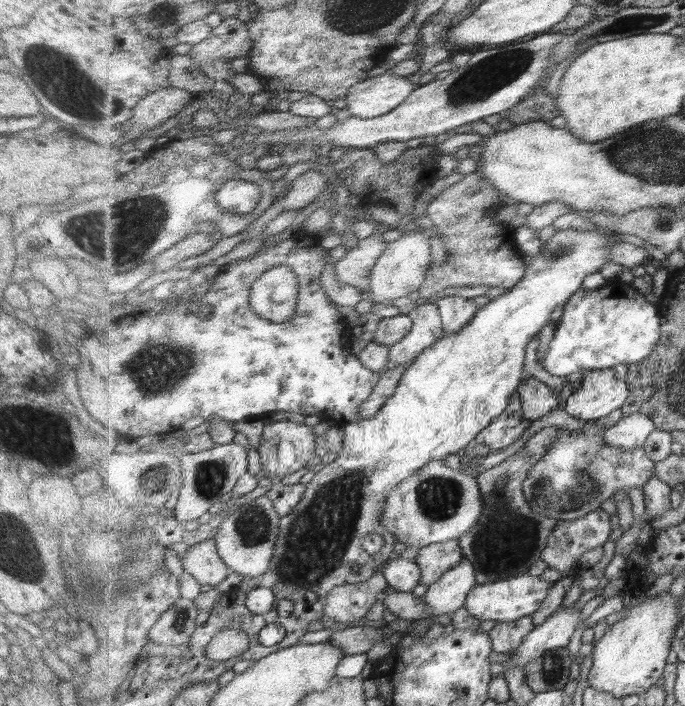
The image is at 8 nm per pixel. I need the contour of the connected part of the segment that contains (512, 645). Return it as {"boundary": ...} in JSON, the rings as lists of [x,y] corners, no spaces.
{"boundary":[[[524,617],[516,622],[498,623],[492,630],[496,652],[516,652],[529,634],[536,630],[536,622],[532,617]]]}

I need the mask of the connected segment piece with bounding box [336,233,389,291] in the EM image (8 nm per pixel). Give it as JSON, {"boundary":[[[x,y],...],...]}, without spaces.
{"boundary":[[[379,233],[361,239],[358,246],[336,264],[337,277],[343,283],[370,291],[374,268],[384,257],[388,246]]]}

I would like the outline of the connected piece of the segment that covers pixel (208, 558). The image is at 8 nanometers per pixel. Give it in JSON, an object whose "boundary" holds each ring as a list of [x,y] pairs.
{"boundary":[[[215,539],[190,546],[182,558],[183,566],[190,571],[200,584],[220,586],[235,570],[226,563],[219,553]]]}

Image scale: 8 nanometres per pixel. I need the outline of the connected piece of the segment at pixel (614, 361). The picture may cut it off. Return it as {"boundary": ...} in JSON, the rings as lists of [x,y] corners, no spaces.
{"boundary":[[[615,281],[594,290],[582,288],[570,298],[564,306],[564,316],[559,321],[556,339],[550,344],[550,352],[539,358],[539,362],[550,374],[563,378],[578,370],[636,365],[649,358],[662,338],[659,305],[646,300],[646,295],[632,283]]]}

